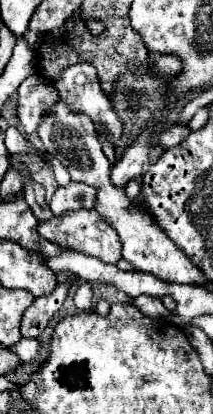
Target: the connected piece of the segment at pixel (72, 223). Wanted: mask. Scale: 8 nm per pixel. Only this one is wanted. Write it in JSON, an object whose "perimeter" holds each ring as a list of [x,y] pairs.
{"perimeter":[[[75,210],[61,218],[55,216],[49,222],[39,224],[39,234],[49,242],[59,244],[63,250],[75,250],[95,256],[105,264],[117,264],[122,258],[122,245],[117,232],[109,226],[109,222],[105,222],[105,218],[97,214],[97,210]]]}

